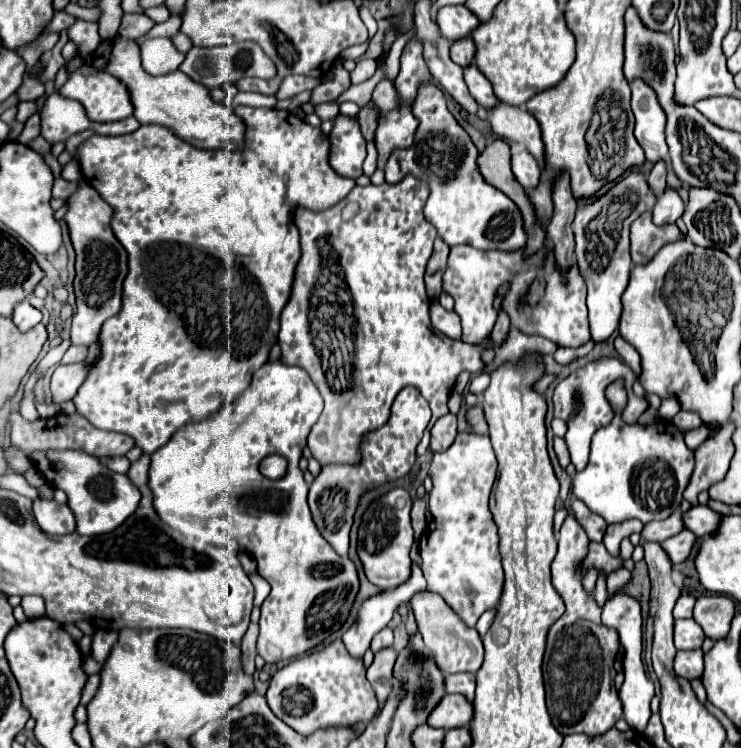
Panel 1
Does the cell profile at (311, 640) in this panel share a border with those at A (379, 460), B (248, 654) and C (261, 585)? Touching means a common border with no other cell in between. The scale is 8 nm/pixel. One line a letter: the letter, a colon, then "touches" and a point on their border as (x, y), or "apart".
A: touches (319, 530)
B: touches (256, 641)
C: touches (267, 583)

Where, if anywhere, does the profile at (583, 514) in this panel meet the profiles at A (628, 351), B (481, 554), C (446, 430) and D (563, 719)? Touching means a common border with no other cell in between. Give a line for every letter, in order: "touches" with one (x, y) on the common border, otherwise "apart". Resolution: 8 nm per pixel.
A: apart
B: apart
C: apart
D: touches (581, 526)

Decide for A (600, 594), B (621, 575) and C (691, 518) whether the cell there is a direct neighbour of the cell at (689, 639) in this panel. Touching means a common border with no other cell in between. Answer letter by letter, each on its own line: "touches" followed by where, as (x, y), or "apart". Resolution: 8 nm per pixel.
A: apart
B: apart
C: apart

